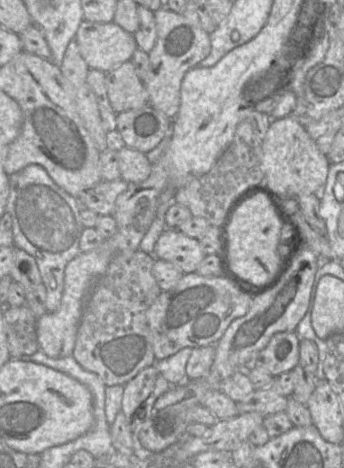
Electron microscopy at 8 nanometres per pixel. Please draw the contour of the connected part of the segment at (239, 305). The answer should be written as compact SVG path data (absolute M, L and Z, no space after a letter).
M196 272L184 274L173 289L162 291L146 311L155 358L168 358L185 347L215 345L231 322L248 312L251 302L252 298L219 276L206 277Z

